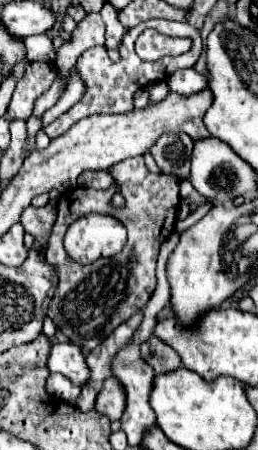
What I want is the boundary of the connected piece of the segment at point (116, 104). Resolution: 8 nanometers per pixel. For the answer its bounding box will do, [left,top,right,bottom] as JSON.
[46,46,150,138]

